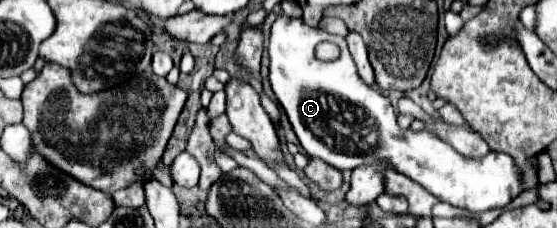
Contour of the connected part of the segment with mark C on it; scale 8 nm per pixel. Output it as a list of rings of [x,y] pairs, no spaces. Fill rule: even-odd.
[[[278,16],[270,30],[268,54],[272,90],[310,158],[318,158],[340,172],[354,170],[374,160],[388,160],[396,172],[422,184],[442,202],[472,212],[502,208],[522,192],[518,168],[514,168],[510,156],[488,152],[482,158],[466,158],[426,130],[402,132],[396,124],[396,112],[390,100],[376,88],[366,86],[358,76],[342,36],[310,28],[302,18]],[[322,40],[340,46],[342,54],[338,60],[322,62],[316,58],[316,42]]]

